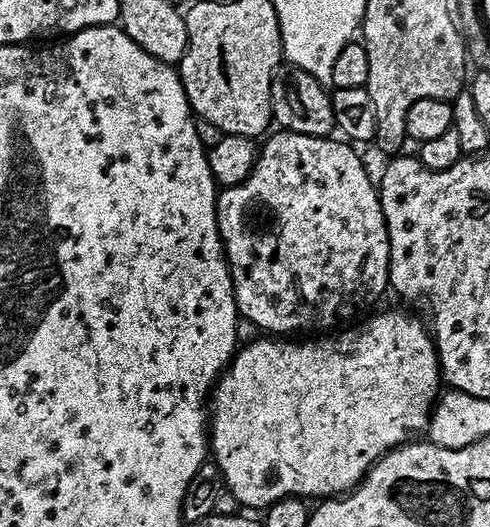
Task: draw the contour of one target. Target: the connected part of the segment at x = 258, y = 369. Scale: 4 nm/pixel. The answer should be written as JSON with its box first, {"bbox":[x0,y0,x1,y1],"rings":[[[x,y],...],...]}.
{"bbox":[210,311,442,509],"rings":[[[380,311],[377,315],[369,314],[364,324],[360,328],[352,327],[356,325],[348,325],[343,329],[337,330],[335,333],[324,333],[319,337],[304,337],[301,343],[291,343],[288,337],[256,337],[249,342],[245,342],[243,346],[237,350],[232,357],[232,362],[224,368],[221,376],[216,381],[214,390],[210,395],[210,455],[214,460],[215,467],[220,471],[220,478],[223,486],[234,495],[237,502],[244,507],[260,507],[259,509],[267,509],[271,503],[277,503],[280,499],[290,499],[293,497],[309,497],[308,495],[320,495],[316,497],[339,497],[352,490],[357,483],[363,479],[366,472],[369,471],[379,461],[386,452],[391,451],[393,447],[402,447],[405,443],[413,438],[415,431],[420,433],[427,432],[428,424],[432,417],[432,409],[438,402],[438,396],[442,391],[442,376],[440,374],[440,359],[436,355],[436,344],[432,342],[432,337],[427,326],[424,327],[411,315],[408,311]]]}

